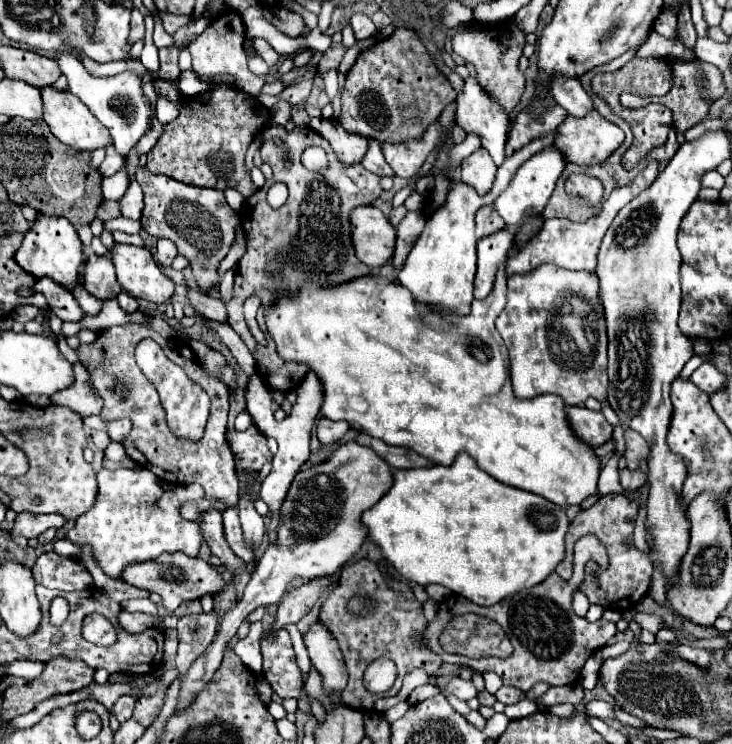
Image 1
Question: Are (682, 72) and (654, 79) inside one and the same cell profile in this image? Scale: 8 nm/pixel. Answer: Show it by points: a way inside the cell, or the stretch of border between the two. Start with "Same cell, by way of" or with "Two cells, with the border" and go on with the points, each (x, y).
Two cells, with the border (627, 92), (639, 97), (666, 95), (672, 87), (672, 73), (670, 66), (663, 59)

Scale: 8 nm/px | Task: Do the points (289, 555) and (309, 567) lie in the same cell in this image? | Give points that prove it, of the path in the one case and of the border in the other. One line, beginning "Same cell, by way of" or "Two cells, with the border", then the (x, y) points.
Same cell, by way of (297, 563)

